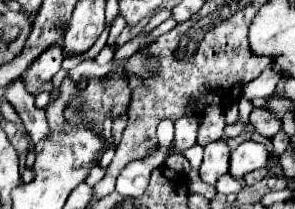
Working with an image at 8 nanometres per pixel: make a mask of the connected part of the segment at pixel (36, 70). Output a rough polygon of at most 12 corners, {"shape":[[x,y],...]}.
{"shape":[[60,45],[48,47],[24,73],[30,93],[58,73],[64,61]]}

